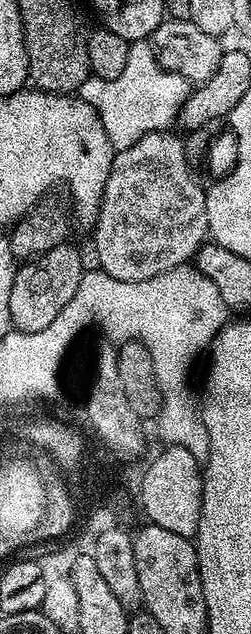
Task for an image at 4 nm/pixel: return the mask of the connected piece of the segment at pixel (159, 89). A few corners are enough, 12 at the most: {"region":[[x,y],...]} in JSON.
{"region":[[130,43],[119,78],[90,75],[79,98],[114,153],[172,129],[190,81]]}

